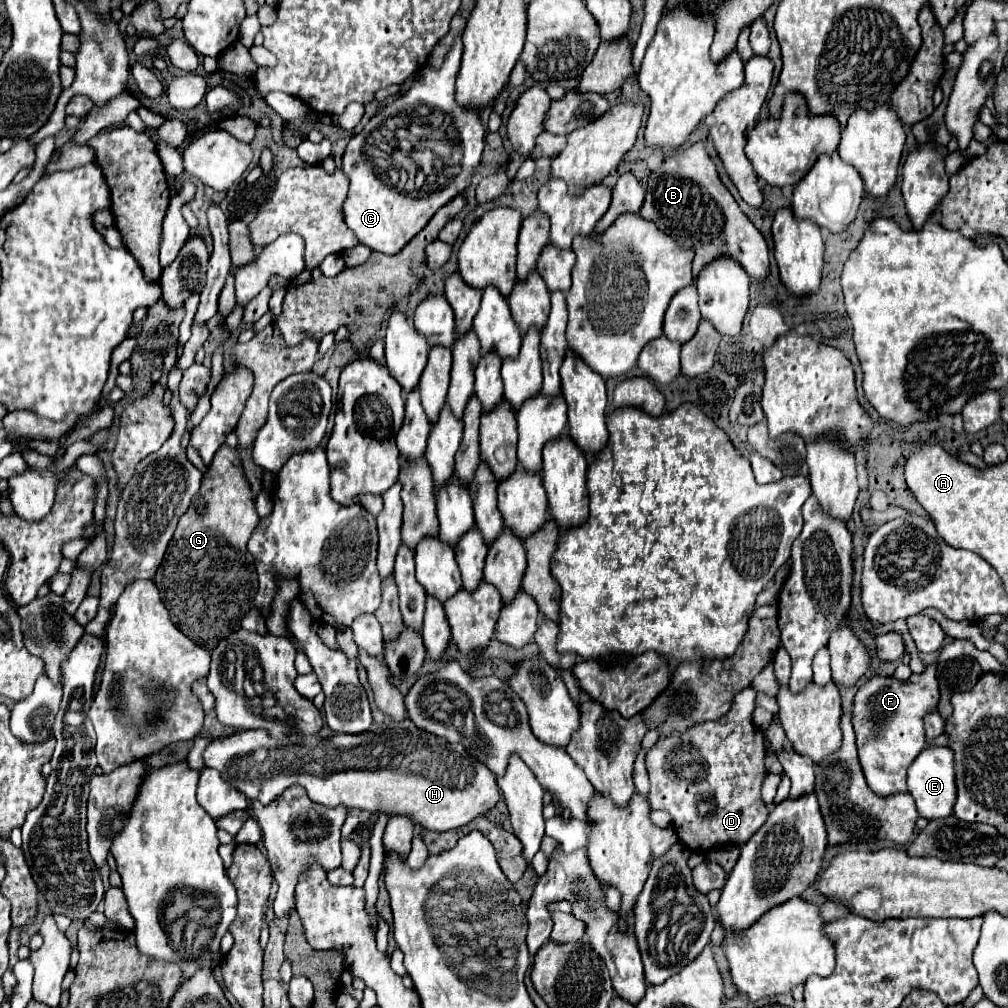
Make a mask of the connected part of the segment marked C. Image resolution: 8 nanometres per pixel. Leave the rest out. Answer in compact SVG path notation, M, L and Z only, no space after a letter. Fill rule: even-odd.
M455 43L455 45L451 47L451 51L447 53L447 57L445 57L441 69L435 70L429 69L429 67L423 69L423 67L421 67L418 73L420 79L415 81L415 85L413 85L401 99L393 101L393 103L387 105L381 113L377 113L377 115L365 125L365 129L363 129L357 137L353 137L353 139L349 141L349 145L347 145L347 149L345 149L343 157L341 157L339 169L341 169L341 171L347 175L347 179L349 179L349 193L347 193L347 199L345 199L345 203L343 203L345 223L347 223L347 227L355 233L355 237L359 239L359 243L361 243L361 245L367 245L367 247L373 249L373 251L379 251L379 253L385 253L385 255L395 255L395 253L399 253L399 251L427 225L427 221L435 215L435 211L437 211L439 207L443 207L443 205L449 203L455 195L459 195L461 191L467 189L467 185L471 183L473 173L475 173L477 167L479 167L481 153L483 153L483 145L485 145L483 125L481 125L479 115L477 115L475 111L467 111L467 109L463 109L461 105L455 103L455 84L457 73L459 73L459 65L461 65L461 53L463 53L463 45L461 45L461 43ZM407 163L411 163L411 165L409 165L411 171L417 169L413 177L407 177L407 175L409 175L409 173L407 173Z

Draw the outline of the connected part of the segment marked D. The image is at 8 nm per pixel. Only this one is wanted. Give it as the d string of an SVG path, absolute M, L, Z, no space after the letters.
M743 689L735 697L733 707L719 721L707 721L699 729L689 729L687 733L673 733L669 737L659 737L655 747L647 753L645 765L651 781L649 803L651 809L667 811L673 817L673 829L679 841L689 851L709 851L711 847L733 843L743 845L767 819L769 809L761 799L761 785L767 777L763 757L765 757L765 735L753 725L751 713L755 709L755 691Z

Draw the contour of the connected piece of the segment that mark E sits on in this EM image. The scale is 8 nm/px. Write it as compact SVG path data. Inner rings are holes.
M927 747L919 753L919 757L911 763L907 771L907 787L915 799L919 815L927 821L941 819L953 813L953 805L957 801L957 785L955 785L955 765L953 765L953 749L951 747Z

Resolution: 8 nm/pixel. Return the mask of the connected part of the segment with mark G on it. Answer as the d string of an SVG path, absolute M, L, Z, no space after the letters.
M221 445L205 471L199 493L179 519L165 559L155 575L155 585L161 591L171 621L207 651L213 651L219 641L239 629L241 619L253 607L257 571L247 551L247 541L255 521L259 521L259 515L243 469L239 469L239 457L235 449Z

